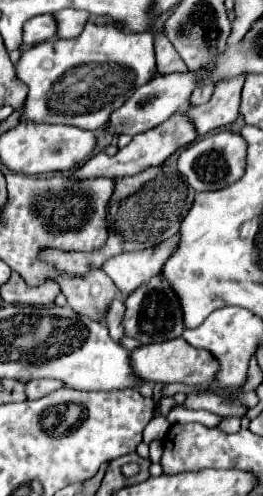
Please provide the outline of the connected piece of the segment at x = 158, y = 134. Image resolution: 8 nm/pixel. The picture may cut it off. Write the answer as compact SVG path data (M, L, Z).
M183 111L171 115L171 119L167 119L165 123L161 123L159 127L153 127L151 131L139 133L131 139L129 145L125 145L123 149L117 151L117 155L108 157L105 152L98 152L83 165L77 167L75 177L77 179L91 179L97 177L123 177L123 175L137 175L149 167L161 167L177 149L189 145L195 139L195 127L191 127L191 121L187 119L187 115L183 115Z

